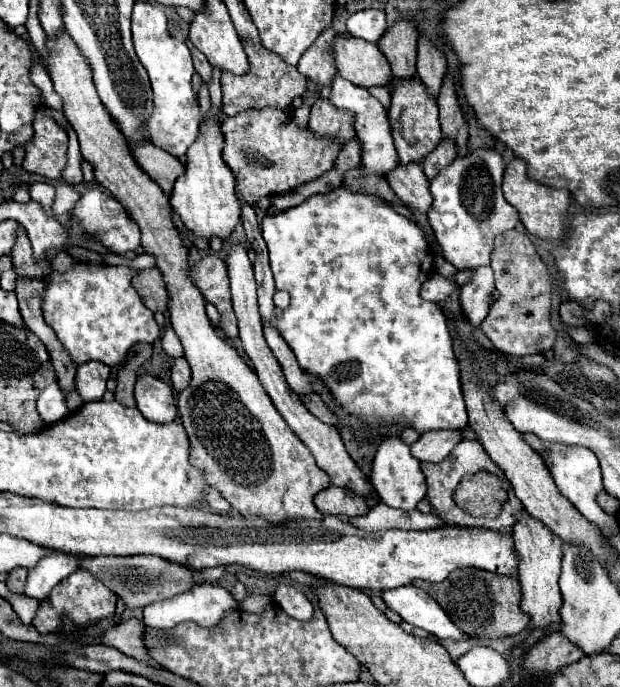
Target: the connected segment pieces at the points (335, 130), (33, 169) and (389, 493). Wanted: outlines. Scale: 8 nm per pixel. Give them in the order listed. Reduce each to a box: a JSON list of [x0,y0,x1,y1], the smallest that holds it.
[[309,99,355,145],[23,107,67,179],[371,437,427,509]]

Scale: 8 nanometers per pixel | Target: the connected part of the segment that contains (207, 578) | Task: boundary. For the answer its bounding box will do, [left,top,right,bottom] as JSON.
[199,567,225,583]

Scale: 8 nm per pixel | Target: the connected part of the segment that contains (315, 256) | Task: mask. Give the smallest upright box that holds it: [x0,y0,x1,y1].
[263,187,467,435]

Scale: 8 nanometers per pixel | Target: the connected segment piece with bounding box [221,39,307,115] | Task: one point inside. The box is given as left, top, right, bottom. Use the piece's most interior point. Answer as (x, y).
(270, 83)

